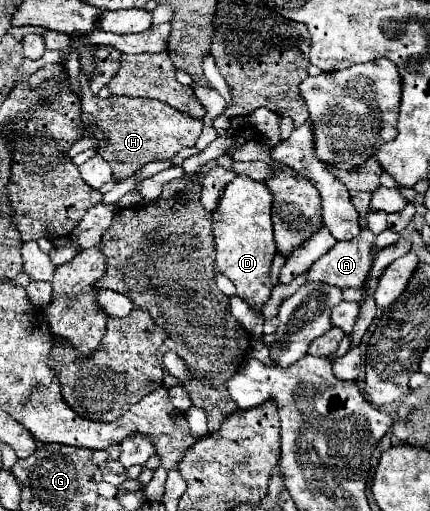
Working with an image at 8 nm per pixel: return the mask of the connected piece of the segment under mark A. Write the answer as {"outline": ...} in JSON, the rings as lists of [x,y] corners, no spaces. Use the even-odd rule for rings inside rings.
{"outline":[[[361,230],[361,236],[349,242],[337,242],[309,268],[307,280],[323,280],[339,288],[361,288],[371,270],[369,252],[373,244],[375,234],[371,230]]]}

